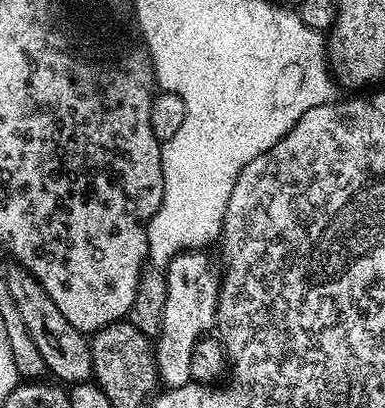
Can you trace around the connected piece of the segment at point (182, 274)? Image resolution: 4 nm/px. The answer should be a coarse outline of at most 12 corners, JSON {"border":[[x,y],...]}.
{"border":[[203,250],[166,265],[158,383],[192,383],[193,346],[215,328],[217,272]]}

